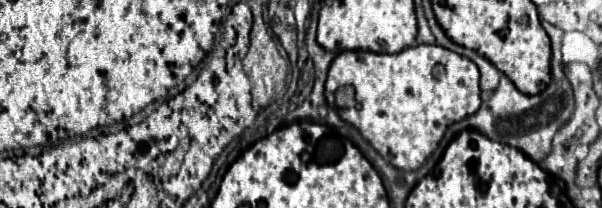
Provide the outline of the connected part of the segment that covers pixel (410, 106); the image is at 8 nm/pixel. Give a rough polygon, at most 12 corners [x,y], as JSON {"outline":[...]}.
{"outline":[[440,45],[342,51],[326,103],[414,171],[480,107]]}

